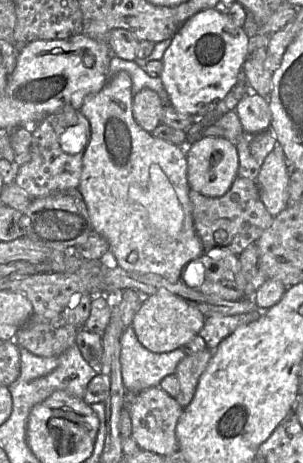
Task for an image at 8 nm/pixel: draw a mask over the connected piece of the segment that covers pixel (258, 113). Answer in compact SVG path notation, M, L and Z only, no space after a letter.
M247 94L235 108L242 127L247 133L259 133L271 127L272 114L266 98Z

